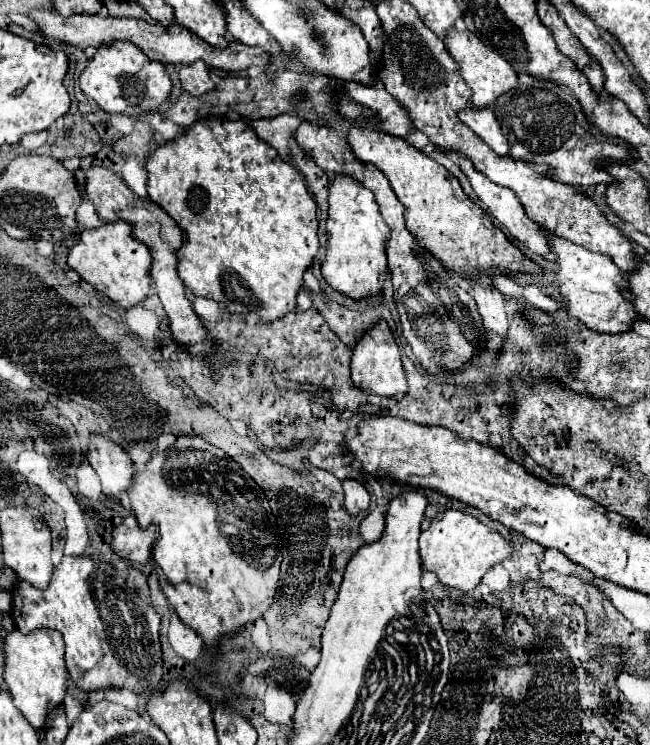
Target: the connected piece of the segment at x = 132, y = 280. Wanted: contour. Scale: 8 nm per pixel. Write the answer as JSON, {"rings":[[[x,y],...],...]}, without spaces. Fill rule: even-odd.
{"rings":[[[109,222],[93,230],[81,230],[77,242],[69,250],[67,264],[93,288],[101,290],[123,308],[139,304],[149,294],[147,274],[151,268],[151,254],[143,242],[135,242],[133,226],[125,222]]]}

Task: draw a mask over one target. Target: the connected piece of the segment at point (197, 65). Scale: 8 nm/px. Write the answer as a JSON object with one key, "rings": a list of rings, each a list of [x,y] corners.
{"rings":[[[193,62],[187,66],[181,66],[181,88],[193,96],[201,96],[207,90],[213,90],[215,84],[209,76],[209,68],[203,62]]]}

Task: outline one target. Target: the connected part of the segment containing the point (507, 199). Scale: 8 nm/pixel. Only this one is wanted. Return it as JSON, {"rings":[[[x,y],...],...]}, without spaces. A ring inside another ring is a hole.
{"rings":[[[453,152],[453,154],[455,154],[455,156],[457,156],[457,160],[459,160],[459,168],[461,168],[461,170],[463,170],[463,174],[469,178],[473,192],[475,192],[475,194],[477,194],[477,198],[485,204],[485,208],[487,208],[487,212],[489,212],[489,216],[491,216],[493,220],[497,220],[499,224],[503,224],[503,228],[505,228],[505,230],[507,230],[507,232],[509,232],[517,242],[521,242],[523,246],[527,246],[527,248],[529,248],[529,250],[533,250],[535,254],[547,254],[549,244],[547,244],[545,236],[541,234],[539,224],[531,222],[531,220],[525,216],[525,210],[523,210],[523,206],[521,206],[521,202],[519,202],[517,194],[515,194],[511,188],[505,188],[505,186],[493,184],[487,176],[483,176],[479,170],[475,170],[473,162],[471,162],[467,156],[463,156],[463,154],[459,154],[459,152]]]}

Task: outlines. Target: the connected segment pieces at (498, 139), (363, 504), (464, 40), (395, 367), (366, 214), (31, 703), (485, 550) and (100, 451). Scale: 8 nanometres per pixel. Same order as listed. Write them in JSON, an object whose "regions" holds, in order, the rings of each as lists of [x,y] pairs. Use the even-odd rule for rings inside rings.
{"regions":[[[[471,106],[463,108],[457,112],[459,120],[463,120],[491,150],[495,150],[501,156],[507,156],[509,152],[509,144],[507,138],[501,134],[501,128],[491,112],[491,108],[487,110],[475,110]]],[[[347,478],[343,482],[343,492],[345,492],[345,510],[351,516],[357,516],[361,512],[367,512],[369,508],[369,492],[365,486],[353,478]]],[[[451,30],[445,36],[445,48],[451,54],[451,58],[457,62],[459,74],[463,76],[463,80],[473,90],[473,96],[471,96],[471,102],[469,102],[471,106],[477,106],[477,108],[493,106],[497,96],[501,96],[507,90],[517,86],[517,74],[511,68],[511,64],[507,60],[503,60],[495,50],[483,46],[483,42],[475,34]]],[[[385,320],[373,322],[351,348],[351,378],[355,386],[379,396],[401,396],[407,392],[407,380],[401,366],[399,346]]],[[[339,174],[329,182],[329,218],[327,218],[327,246],[321,274],[331,288],[351,298],[379,294],[387,274],[385,242],[389,238],[387,224],[379,214],[379,206],[371,190],[351,176]]],[[[39,628],[31,634],[19,634],[17,630],[9,632],[3,638],[3,656],[5,656],[5,684],[13,696],[15,706],[25,714],[33,728],[43,728],[47,714],[63,702],[67,692],[65,676],[65,642],[57,630]]],[[[445,510],[441,516],[435,516],[429,528],[425,528],[419,536],[419,550],[423,568],[435,572],[441,584],[461,592],[471,592],[491,566],[509,558],[513,552],[497,532],[461,510]]],[[[91,434],[87,460],[95,468],[105,494],[117,496],[119,490],[127,490],[133,484],[133,460],[123,446],[111,442],[107,436]]]]}

